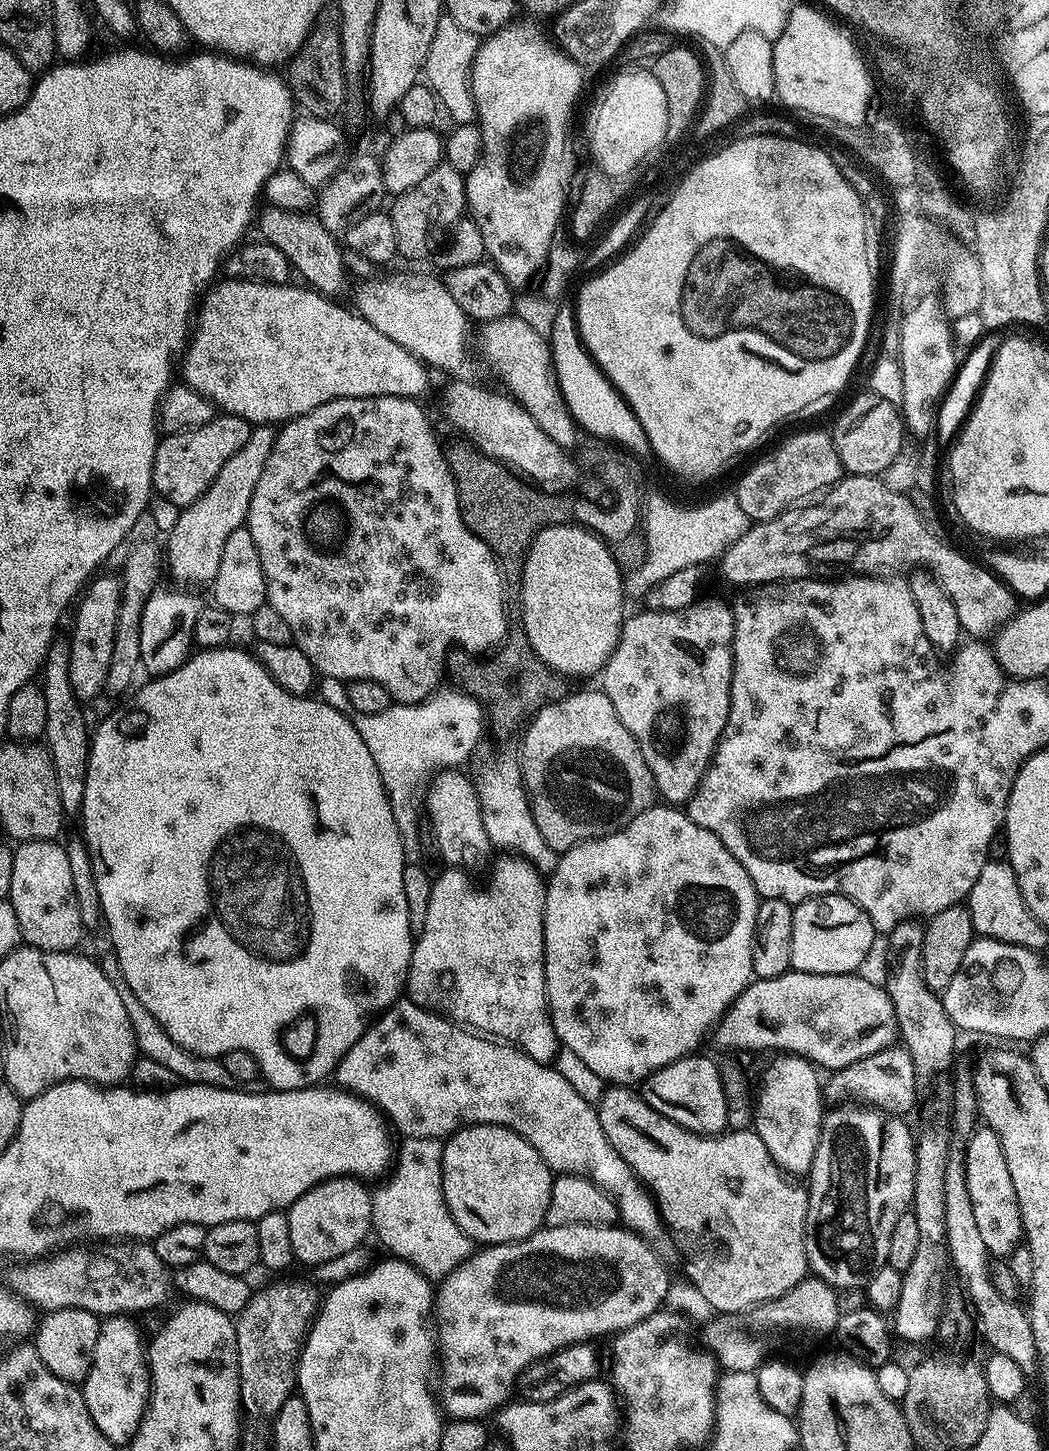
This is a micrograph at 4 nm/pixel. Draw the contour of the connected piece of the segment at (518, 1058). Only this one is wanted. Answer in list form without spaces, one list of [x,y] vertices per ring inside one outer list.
[[[401,998],[368,1025],[362,1038],[350,1046],[334,1070],[335,1083],[371,1100],[390,1121],[391,1127],[397,1133],[401,1132],[401,1137],[447,1138],[469,1124],[501,1124],[503,1128],[513,1128],[534,1146],[534,1150],[538,1150],[553,1173],[587,1176],[613,1197],[623,1227],[645,1238],[652,1238],[662,1228],[657,1201],[631,1166],[620,1157],[618,1150],[610,1146],[593,1101],[577,1094],[555,1066],[534,1062],[534,1058],[520,1051],[519,1047],[477,1034],[435,1011],[419,1008],[412,1000]]]

